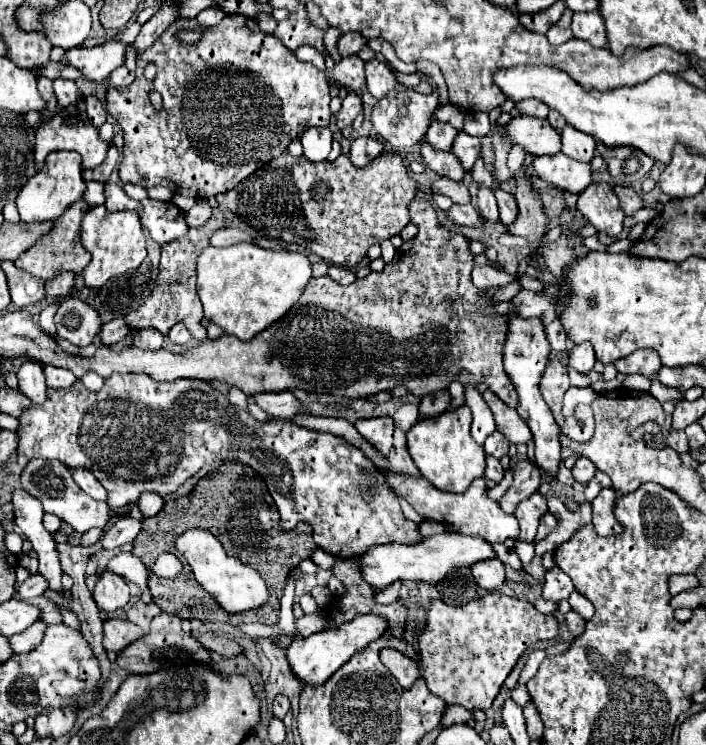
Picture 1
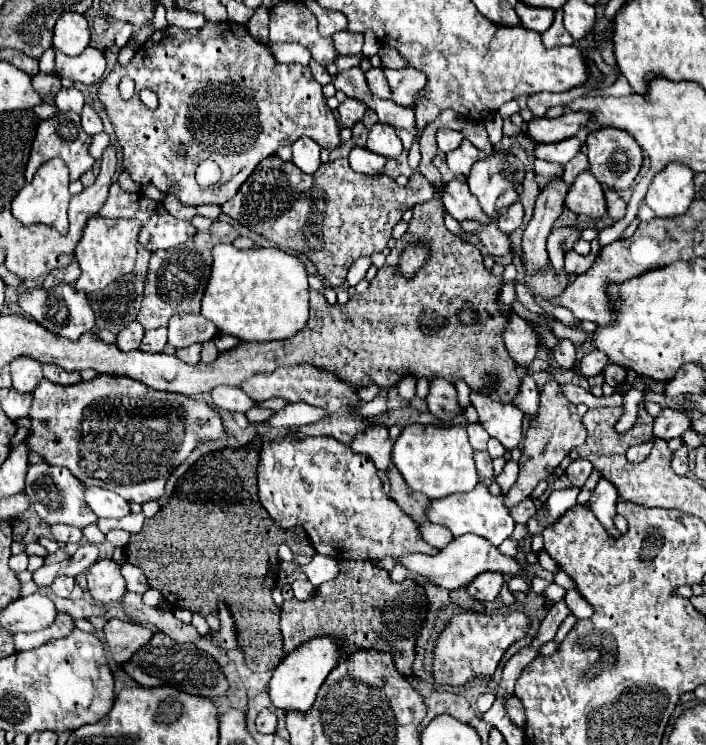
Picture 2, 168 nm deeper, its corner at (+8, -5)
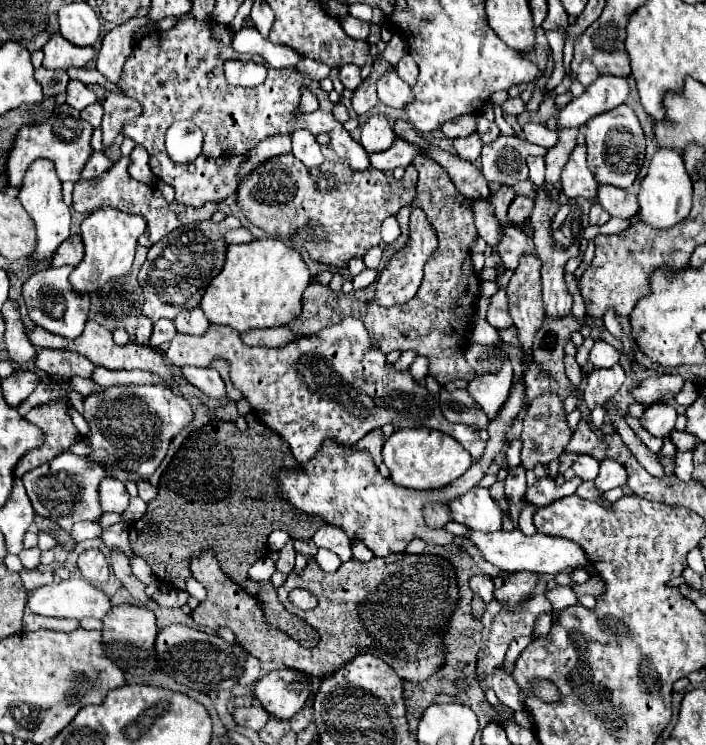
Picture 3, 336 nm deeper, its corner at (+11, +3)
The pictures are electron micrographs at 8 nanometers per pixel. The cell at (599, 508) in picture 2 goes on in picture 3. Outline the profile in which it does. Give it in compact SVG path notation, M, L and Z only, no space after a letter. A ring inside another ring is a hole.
M600 461L600 473L596 477L596 487L600 491L610 491L614 487L622 487L626 483L626 469L616 461Z

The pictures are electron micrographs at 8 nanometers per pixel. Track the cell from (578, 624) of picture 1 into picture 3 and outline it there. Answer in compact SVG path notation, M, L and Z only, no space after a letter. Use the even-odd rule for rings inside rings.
M542 613L534 623L534 631L532 631L534 639L540 639L540 637L548 635L550 627L552 627L552 613Z

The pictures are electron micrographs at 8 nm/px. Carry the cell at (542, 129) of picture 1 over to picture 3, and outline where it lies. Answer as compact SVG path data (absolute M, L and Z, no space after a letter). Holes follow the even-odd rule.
M606 75L596 79L596 83L588 85L584 95L578 99L572 99L558 115L556 115L556 125L558 129L568 129L568 127L582 127L586 121L594 115L606 113L608 109L614 109L622 105L628 97L628 81Z

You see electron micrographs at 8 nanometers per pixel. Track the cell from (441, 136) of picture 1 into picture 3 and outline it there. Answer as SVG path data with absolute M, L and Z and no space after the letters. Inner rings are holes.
M464 115L464 117L456 117L446 121L440 131L444 133L444 137L448 139L458 139L458 137L466 137L470 133L476 131L476 115Z

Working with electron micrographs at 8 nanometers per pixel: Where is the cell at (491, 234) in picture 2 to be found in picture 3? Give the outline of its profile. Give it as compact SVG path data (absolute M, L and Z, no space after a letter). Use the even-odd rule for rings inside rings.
M502 225L502 237L500 243L494 247L506 269L516 269L516 263L520 259L520 255L524 255L524 251L534 251L534 243L532 237L524 233L524 229L520 229L518 225Z

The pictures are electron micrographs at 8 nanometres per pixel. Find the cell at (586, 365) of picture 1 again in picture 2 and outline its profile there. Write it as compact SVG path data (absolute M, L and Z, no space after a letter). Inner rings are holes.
M593 351L593 353L587 353L583 359L581 359L581 373L585 377L595 377L599 373L603 373L607 367L607 355L603 355L603 351Z

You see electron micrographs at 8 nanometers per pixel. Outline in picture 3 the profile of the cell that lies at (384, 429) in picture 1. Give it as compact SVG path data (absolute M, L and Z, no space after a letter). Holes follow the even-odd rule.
M376 429L376 431L370 431L368 435L364 435L364 439L360 439L360 443L356 443L354 447L370 451L370 455L374 457L374 463L382 465L382 445L384 445L384 441L386 441L386 437L384 437L382 429Z

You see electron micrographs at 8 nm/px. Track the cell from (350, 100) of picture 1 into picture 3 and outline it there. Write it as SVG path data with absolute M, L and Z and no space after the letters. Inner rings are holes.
M376 61L374 63L374 71L364 79L364 83L354 91L352 95L352 109L356 111L356 115L364 115L368 113L376 103L378 103L378 97L376 97L376 79L388 71L392 65L386 63L386 61Z

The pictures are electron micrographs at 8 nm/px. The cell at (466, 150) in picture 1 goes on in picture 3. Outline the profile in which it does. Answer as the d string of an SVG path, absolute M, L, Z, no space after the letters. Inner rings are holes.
M476 133L468 135L468 137L460 137L460 139L454 139L454 149L456 149L456 155L464 161L478 161L480 157L480 149L482 149L482 141Z

